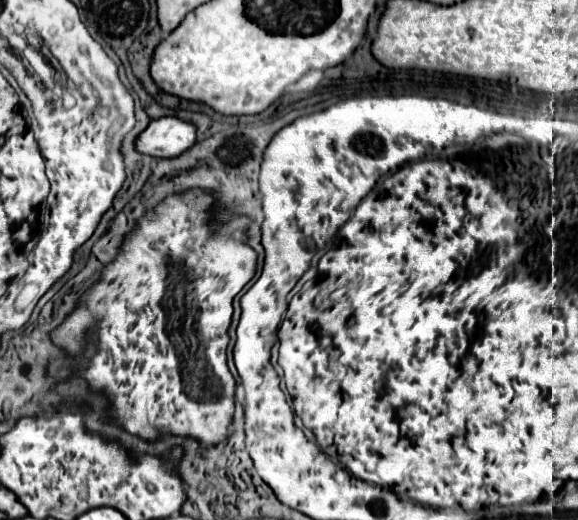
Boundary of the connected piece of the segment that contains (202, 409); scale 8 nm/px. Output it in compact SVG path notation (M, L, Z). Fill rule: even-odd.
M190 191L182 195L172 195L166 201L160 203L156 211L146 213L146 217L140 219L136 231L130 233L130 239L126 239L126 247L122 247L122 255L118 255L110 265L106 265L102 279L92 287L82 297L82 305L52 333L52 341L60 347L64 347L70 353L80 353L84 345L84 333L98 323L98 337L100 337L100 351L96 357L90 361L88 369L84 369L80 375L90 381L92 389L102 389L110 399L112 399L112 415L114 421L124 425L124 429L132 435L140 435L144 439L156 439L162 433L174 433L174 435L186 435L186 437L196 437L204 445L214 445L220 443L230 427L232 413L234 413L234 377L228 371L226 365L226 347L228 347L228 327L232 319L232 299L238 295L238 291L252 279L254 275L254 265L256 265L256 253L244 243L244 231L248 229L248 219L226 219L226 223L220 227L218 233L210 233L206 227L210 219L210 195L204 191Z

